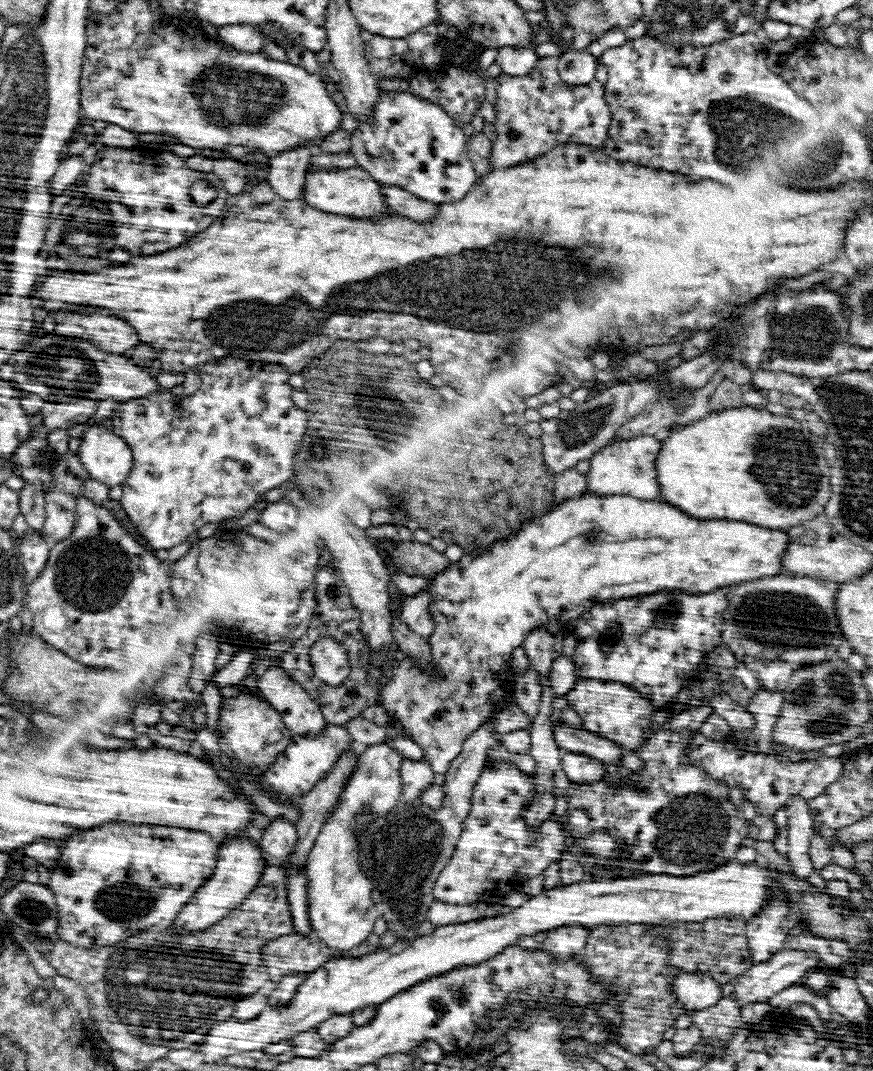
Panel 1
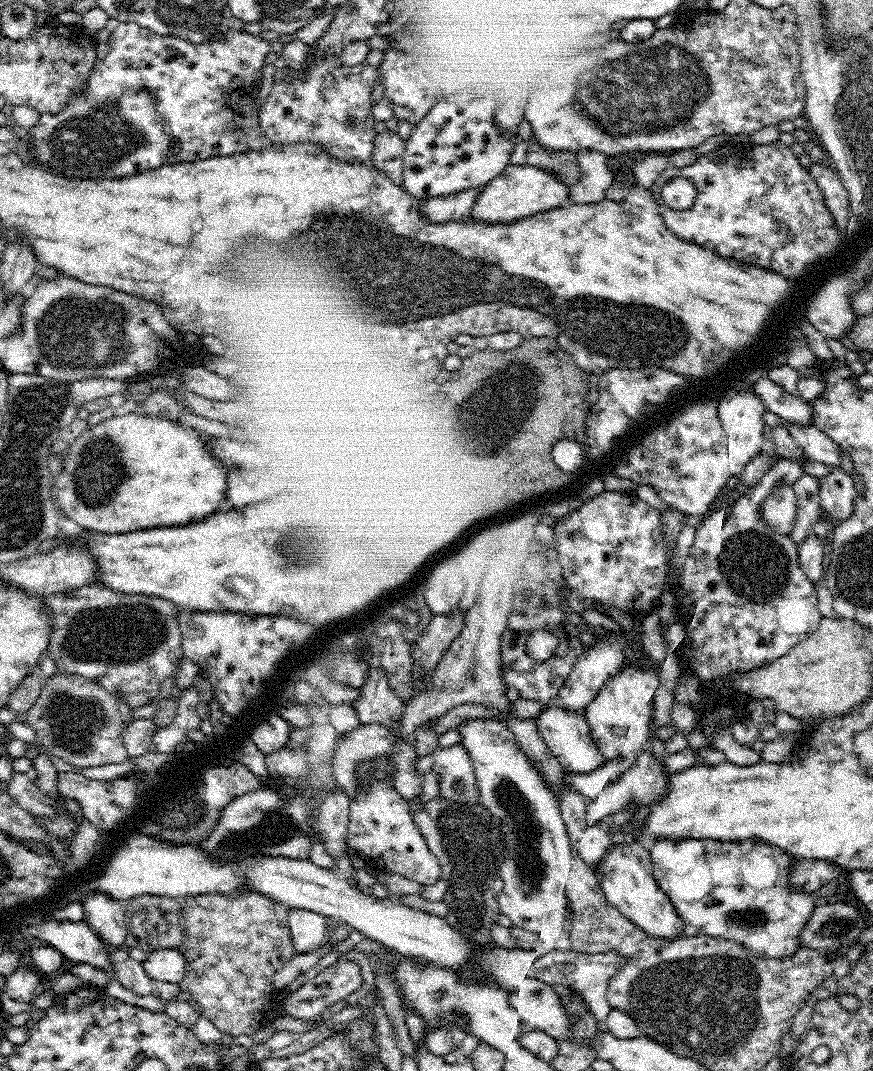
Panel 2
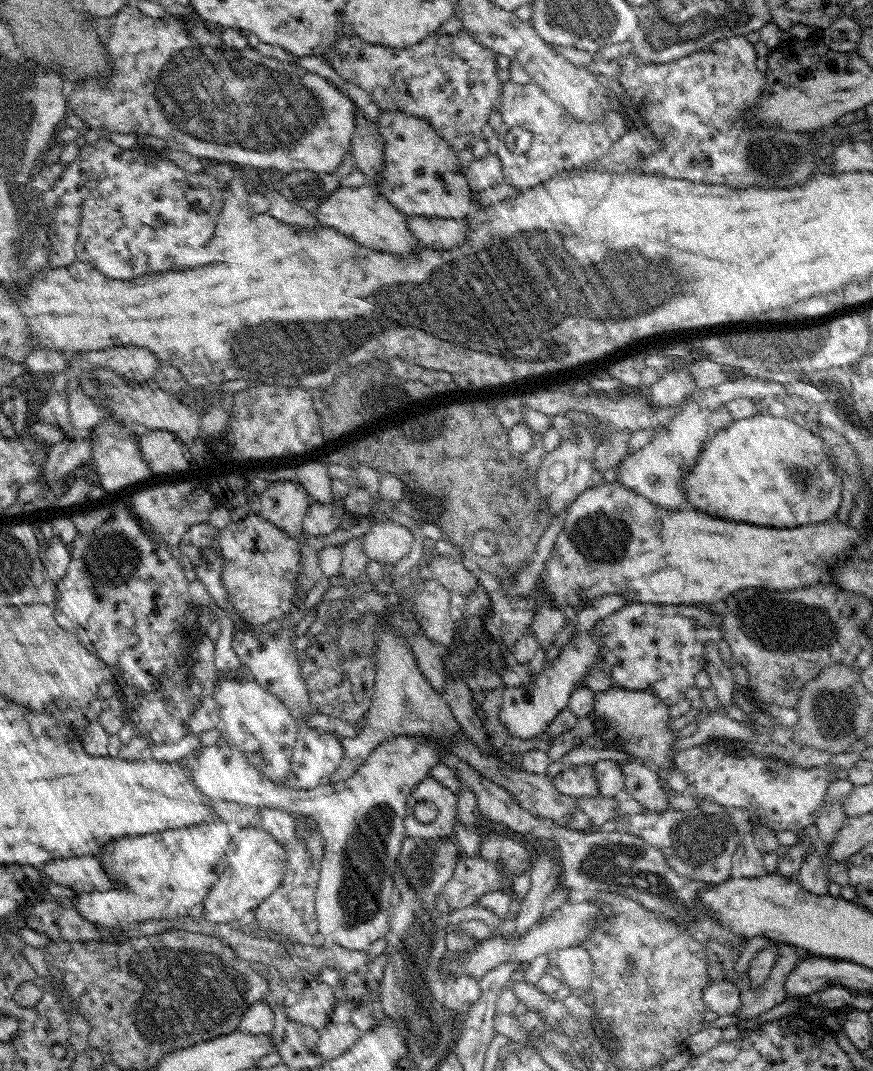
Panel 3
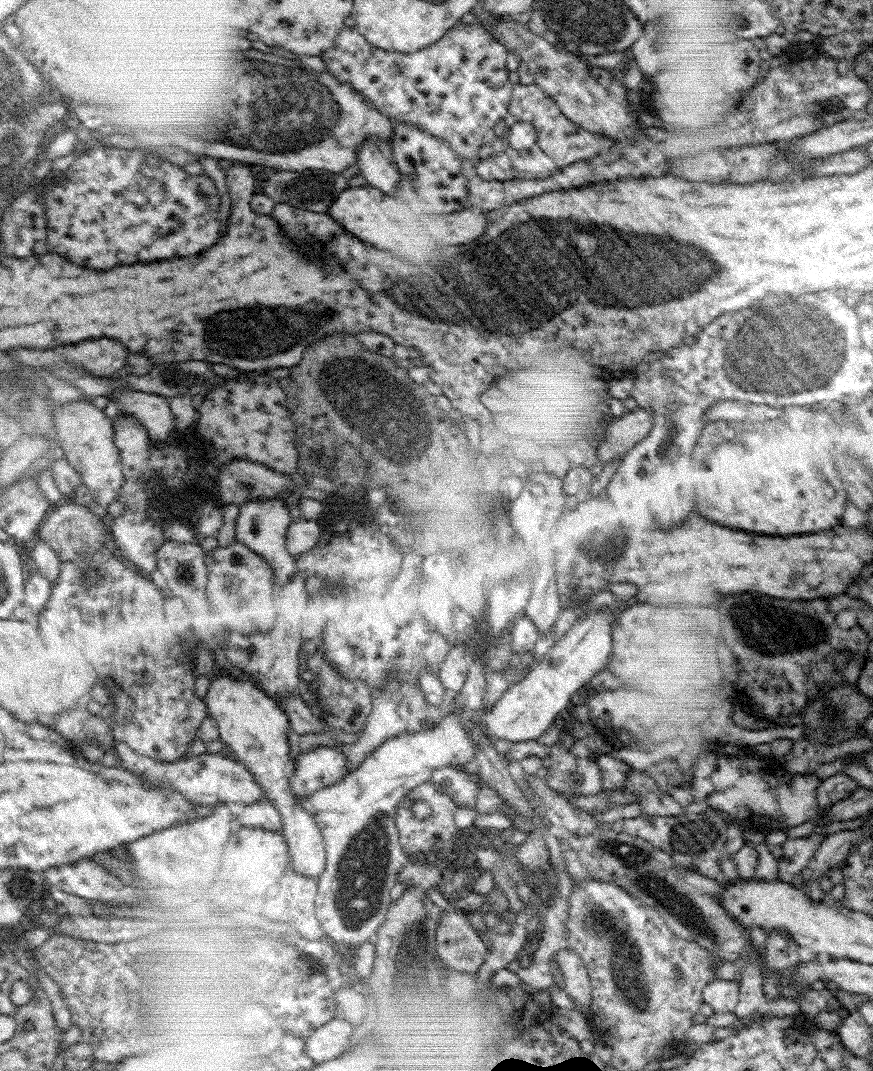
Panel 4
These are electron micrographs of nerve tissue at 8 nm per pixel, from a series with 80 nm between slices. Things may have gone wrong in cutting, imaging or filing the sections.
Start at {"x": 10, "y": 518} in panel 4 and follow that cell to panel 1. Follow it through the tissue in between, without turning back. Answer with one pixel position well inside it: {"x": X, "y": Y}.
{"x": 5, "y": 504}

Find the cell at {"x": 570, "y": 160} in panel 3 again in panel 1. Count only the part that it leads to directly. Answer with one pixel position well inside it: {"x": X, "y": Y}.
{"x": 535, "y": 112}

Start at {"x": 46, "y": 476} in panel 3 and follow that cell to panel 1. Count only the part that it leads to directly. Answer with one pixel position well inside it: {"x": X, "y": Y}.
{"x": 62, "y": 416}

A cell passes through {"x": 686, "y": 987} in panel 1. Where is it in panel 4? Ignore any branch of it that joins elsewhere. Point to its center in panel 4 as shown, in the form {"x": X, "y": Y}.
{"x": 723, "y": 995}

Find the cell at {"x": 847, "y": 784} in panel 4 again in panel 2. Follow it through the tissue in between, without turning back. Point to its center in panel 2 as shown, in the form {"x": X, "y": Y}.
{"x": 83, "y": 841}

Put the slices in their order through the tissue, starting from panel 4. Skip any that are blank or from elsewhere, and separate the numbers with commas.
4, 3, 2, 1

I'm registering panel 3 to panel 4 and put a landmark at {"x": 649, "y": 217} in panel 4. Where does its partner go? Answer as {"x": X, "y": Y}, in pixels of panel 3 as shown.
{"x": 647, "y": 224}

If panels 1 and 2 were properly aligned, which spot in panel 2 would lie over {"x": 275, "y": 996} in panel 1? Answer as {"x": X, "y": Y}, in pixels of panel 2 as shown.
{"x": 595, "y": 1011}

